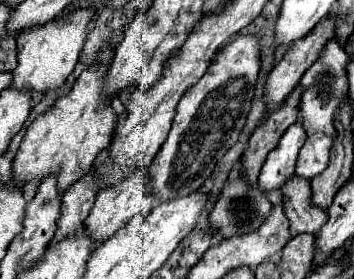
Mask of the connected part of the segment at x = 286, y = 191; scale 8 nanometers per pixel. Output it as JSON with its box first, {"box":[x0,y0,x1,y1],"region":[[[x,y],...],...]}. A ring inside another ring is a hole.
{"box":[282,176,326,236],"region":[[[292,176],[282,186],[282,194],[292,236],[298,232],[316,234],[326,224],[326,212],[310,204],[310,180]]]}

